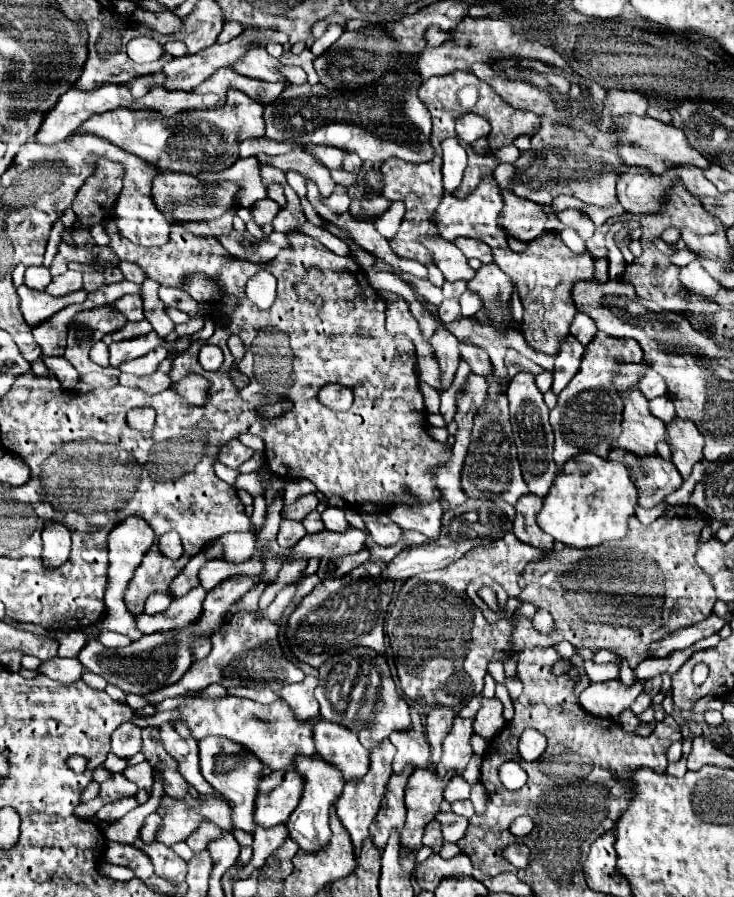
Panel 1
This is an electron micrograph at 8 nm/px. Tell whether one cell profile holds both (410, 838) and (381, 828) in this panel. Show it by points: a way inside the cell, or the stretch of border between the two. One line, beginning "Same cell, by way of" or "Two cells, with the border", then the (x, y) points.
Two cells, with the border (400, 835), (401, 830), (405, 827), (407, 815), (404, 797), (405, 786), (407, 785), (409, 776), (413, 774), (414, 769)

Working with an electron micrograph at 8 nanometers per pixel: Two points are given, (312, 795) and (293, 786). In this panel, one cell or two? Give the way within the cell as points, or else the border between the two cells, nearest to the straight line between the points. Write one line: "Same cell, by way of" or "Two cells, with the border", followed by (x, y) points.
Two cells, with the border (286, 823), (299, 805), (305, 787), (305, 779), (296, 769)

